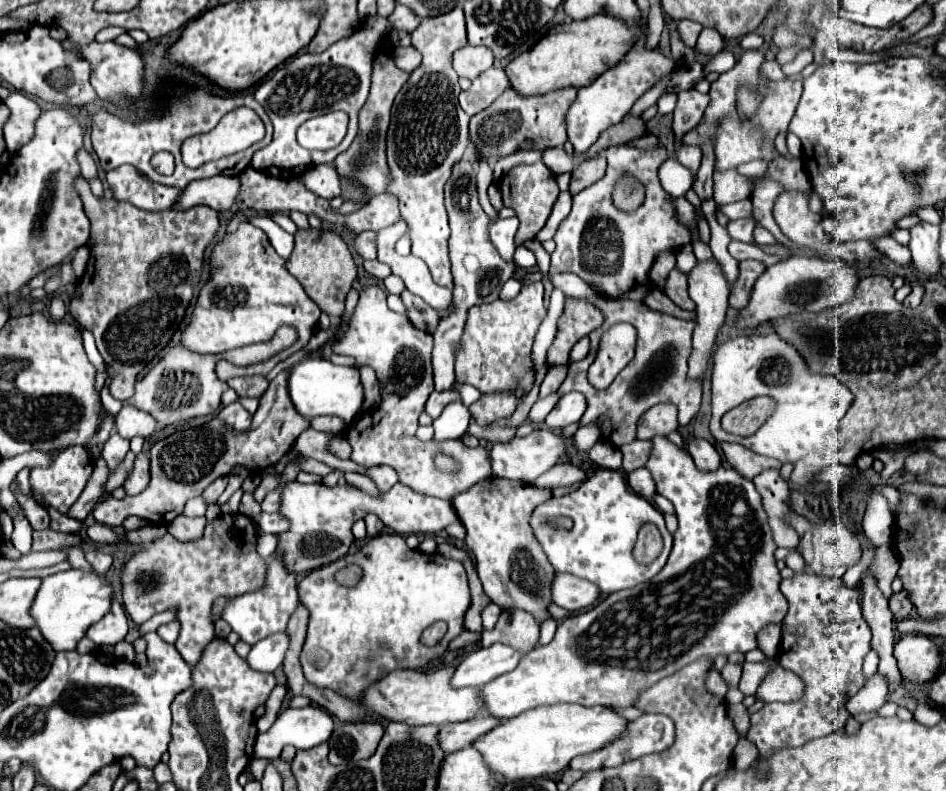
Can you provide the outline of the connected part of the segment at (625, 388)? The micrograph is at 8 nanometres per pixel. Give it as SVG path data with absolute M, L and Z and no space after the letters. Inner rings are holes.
M563 273L557 277L551 277L551 283L563 291L565 299L587 301L605 315L603 325L599 329L593 329L587 335L591 339L589 355L581 361L569 363L569 375L563 381L563 385L559 387L561 395L565 395L569 391L581 391L587 397L587 411L580 420L580 426L591 425L591 423L597 425L601 429L601 437L605 441L613 443L615 447L621 447L625 443L635 441L639 417L657 403L665 401L665 403L677 405L681 425L687 425L697 415L697 411L701 407L701 381L687 377L687 361L693 353L691 335L697 325L695 321L683 321L683 319L653 311L641 301L609 301L605 297L599 297L585 281L581 281L573 273ZM617 321L635 323L635 329L637 329L635 357L629 361L629 365L615 377L615 381L607 389L597 391L587 381L587 369L597 355L597 345L599 345L601 333L605 329L609 329L611 325L615 325Z

